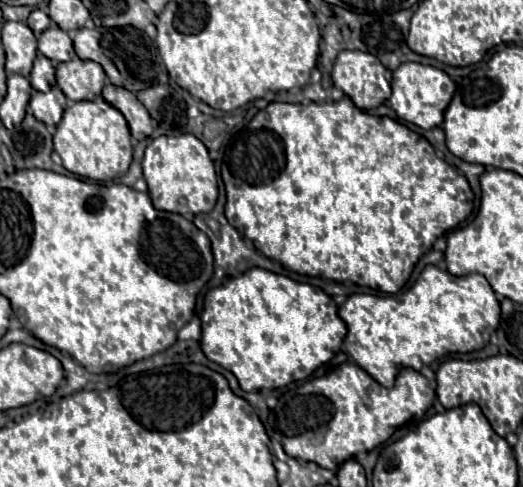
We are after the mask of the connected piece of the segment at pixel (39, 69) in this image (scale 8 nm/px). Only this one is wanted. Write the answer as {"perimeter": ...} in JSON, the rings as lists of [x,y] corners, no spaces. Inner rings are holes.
{"perimeter":[[[41,52],[35,58],[29,82],[39,92],[49,92],[55,86],[55,68],[53,68],[53,62],[47,60]]]}

